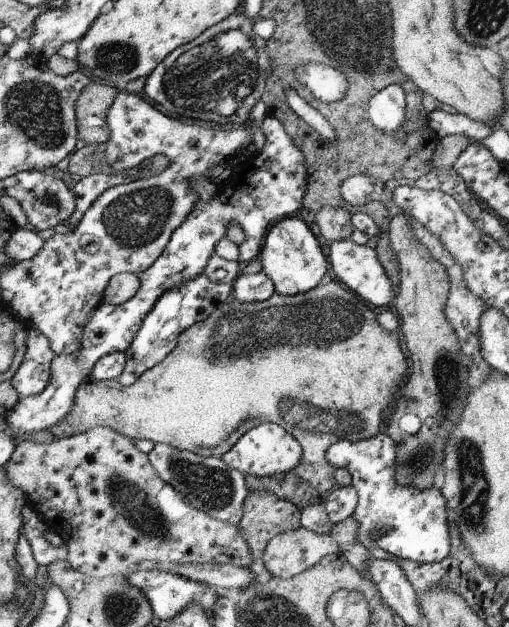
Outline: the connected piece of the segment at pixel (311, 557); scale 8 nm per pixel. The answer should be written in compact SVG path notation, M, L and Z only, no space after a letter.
M300 527L271 538L262 558L273 575L287 579L310 569L324 557L340 551L339 543L330 533L317 533Z

